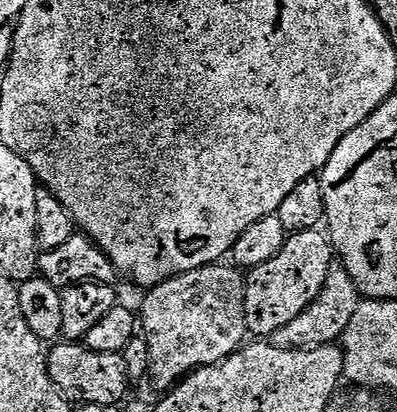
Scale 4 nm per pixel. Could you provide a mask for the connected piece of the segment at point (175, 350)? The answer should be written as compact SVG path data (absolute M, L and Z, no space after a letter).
M225 262L208 264L182 276L164 280L144 293L139 310L139 328L149 351L148 375L161 390L169 390L190 372L206 368L209 364L220 364L232 356L247 340L245 327L245 276L236 267Z

